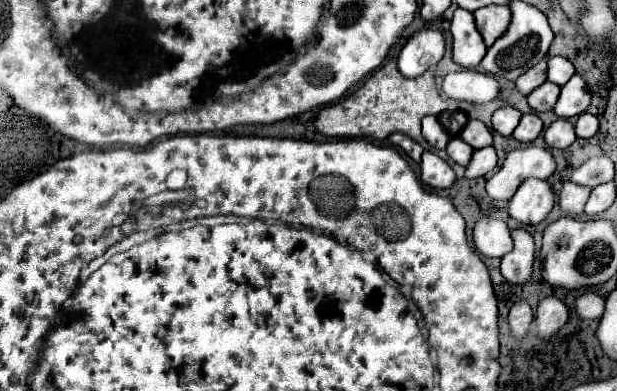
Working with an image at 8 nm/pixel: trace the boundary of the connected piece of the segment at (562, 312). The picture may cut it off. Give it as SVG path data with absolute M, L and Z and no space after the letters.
M549 295L545 299L539 301L539 307L537 307L537 335L539 337L551 337L555 335L569 319L569 309L567 305L555 297L555 295Z

